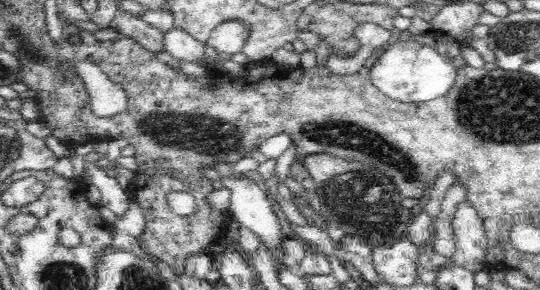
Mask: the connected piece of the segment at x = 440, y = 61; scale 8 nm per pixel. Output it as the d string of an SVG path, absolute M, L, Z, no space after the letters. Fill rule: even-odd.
M398 40L388 44L372 61L372 83L399 102L422 103L445 96L456 81L456 66L445 53L417 41Z

